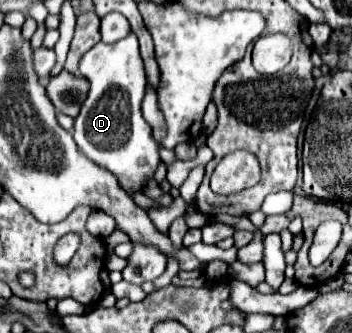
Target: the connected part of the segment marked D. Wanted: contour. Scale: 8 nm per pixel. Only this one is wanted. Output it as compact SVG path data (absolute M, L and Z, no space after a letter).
M131 32L117 44L97 42L89 52L83 54L79 72L87 76L91 84L73 128L73 138L79 150L89 160L115 174L121 188L129 194L145 192L145 186L153 178L161 158L157 142L151 136L151 126L141 116L141 100L145 96L147 80L143 76L143 60L139 56L137 36Z

